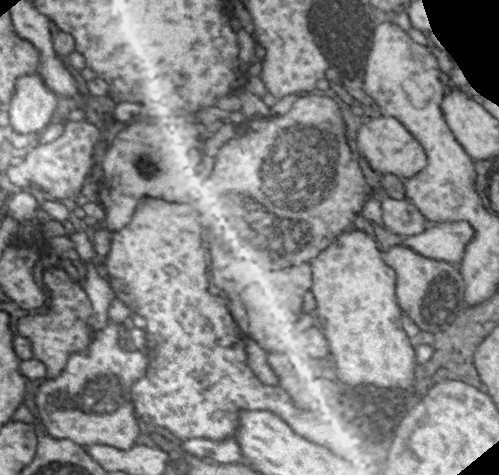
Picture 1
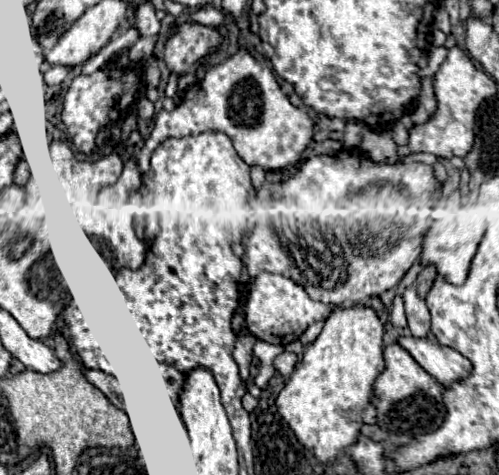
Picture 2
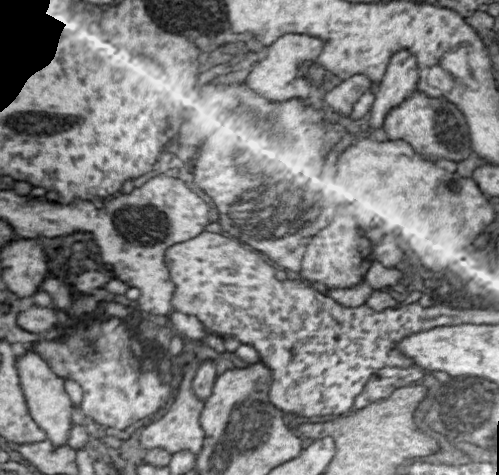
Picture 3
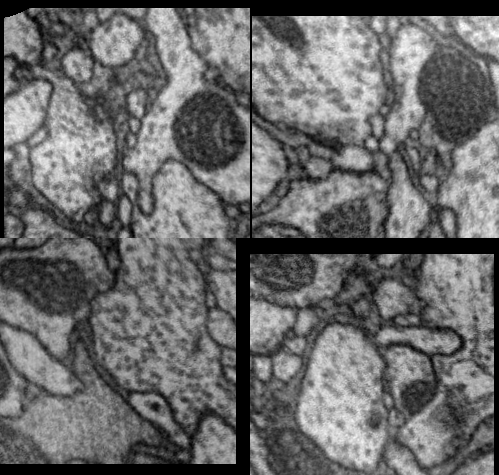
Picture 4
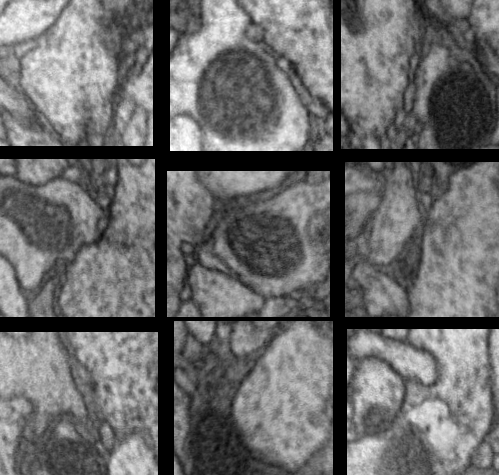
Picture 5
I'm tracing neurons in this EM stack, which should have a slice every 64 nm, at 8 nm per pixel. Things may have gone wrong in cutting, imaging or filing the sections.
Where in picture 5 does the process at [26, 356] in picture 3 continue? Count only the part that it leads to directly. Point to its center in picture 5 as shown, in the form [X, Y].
[26, 18]

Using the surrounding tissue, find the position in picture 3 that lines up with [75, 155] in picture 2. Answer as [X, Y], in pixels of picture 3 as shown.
[160, 415]

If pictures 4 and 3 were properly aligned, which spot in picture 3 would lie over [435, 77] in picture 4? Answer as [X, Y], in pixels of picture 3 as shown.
[159, 15]

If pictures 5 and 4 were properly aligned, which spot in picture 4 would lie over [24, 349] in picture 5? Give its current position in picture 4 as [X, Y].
[78, 402]

